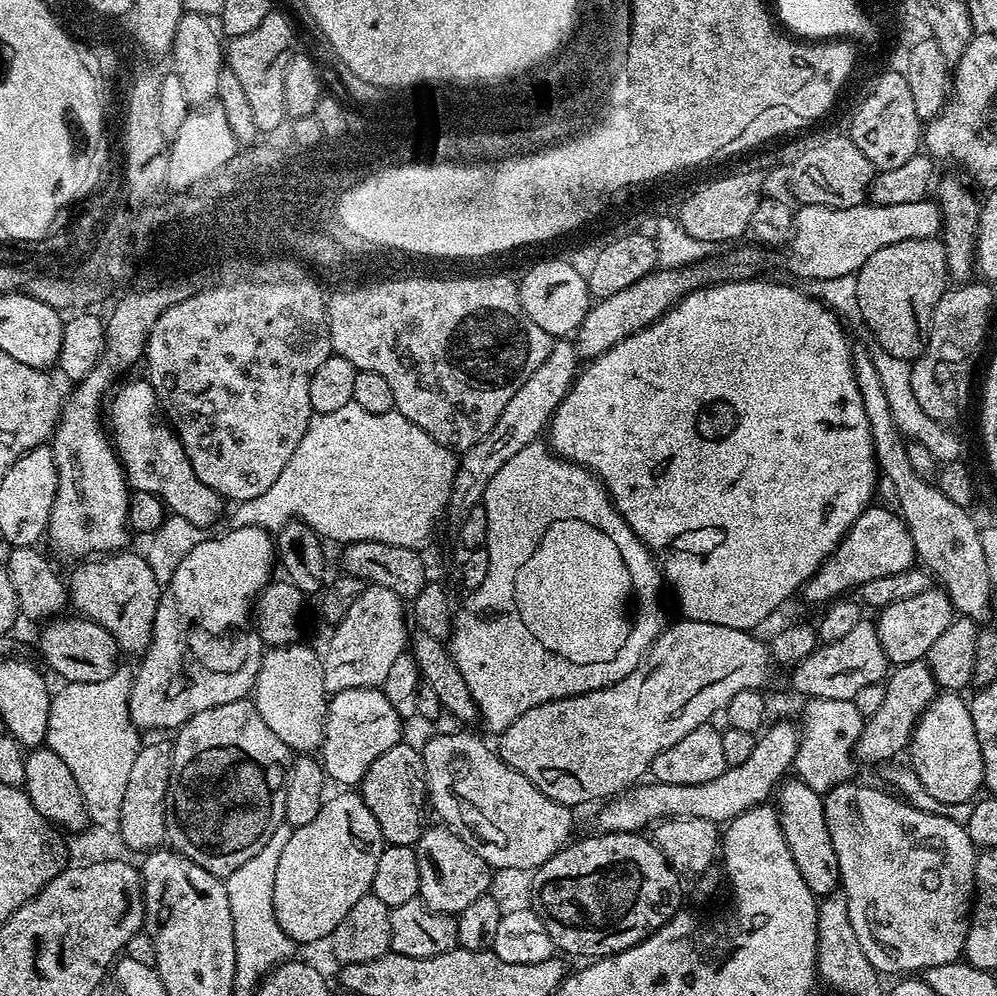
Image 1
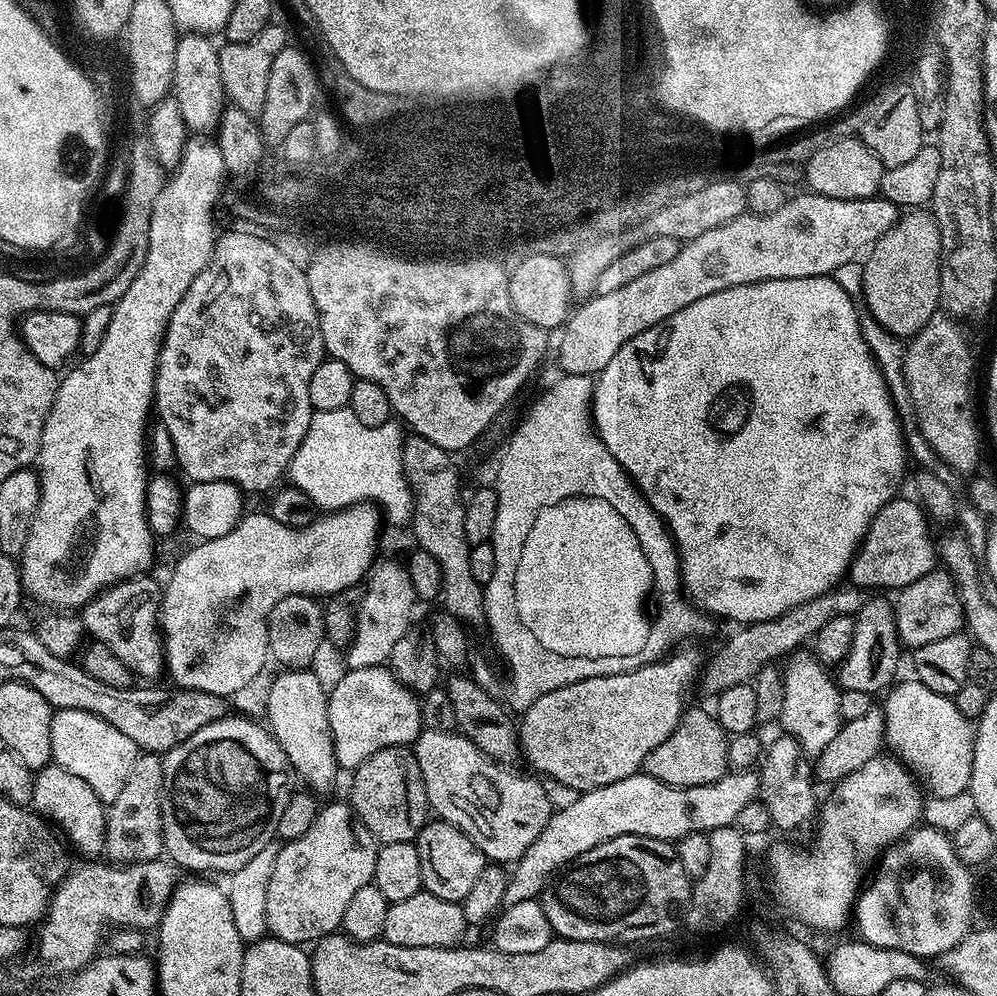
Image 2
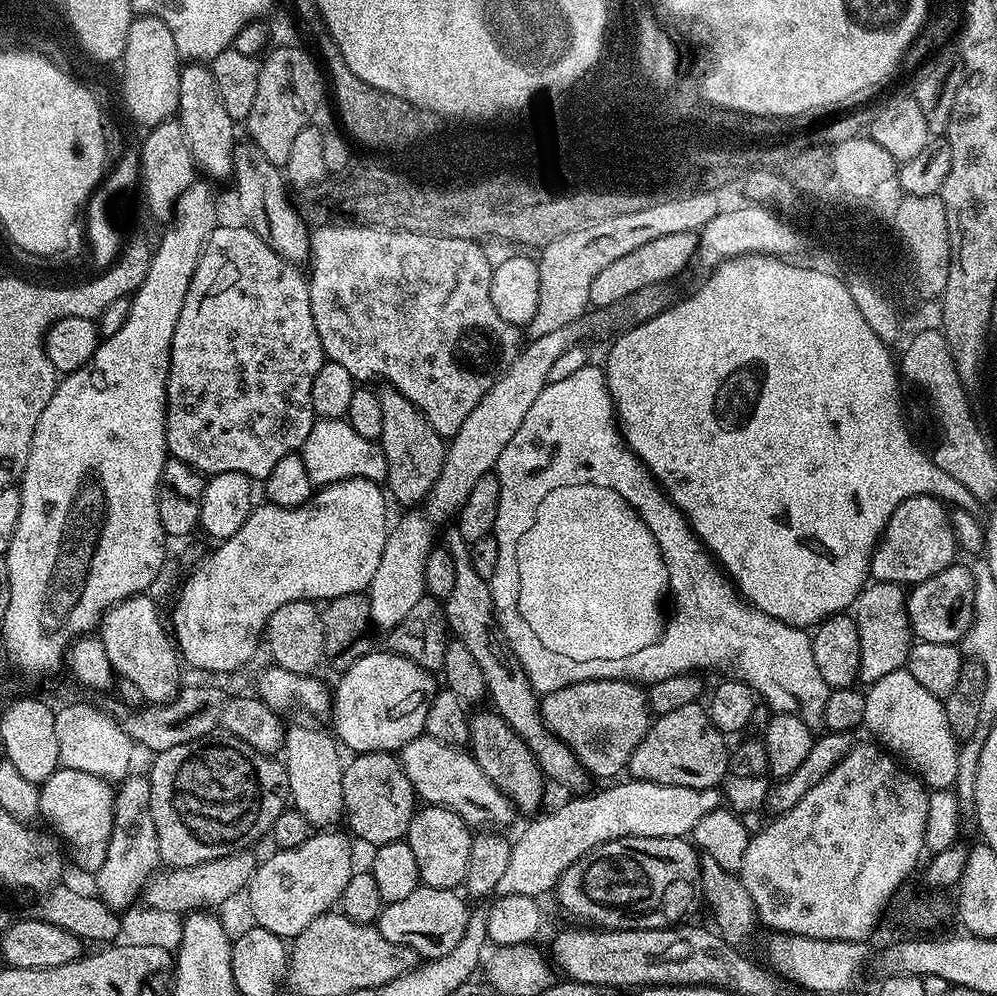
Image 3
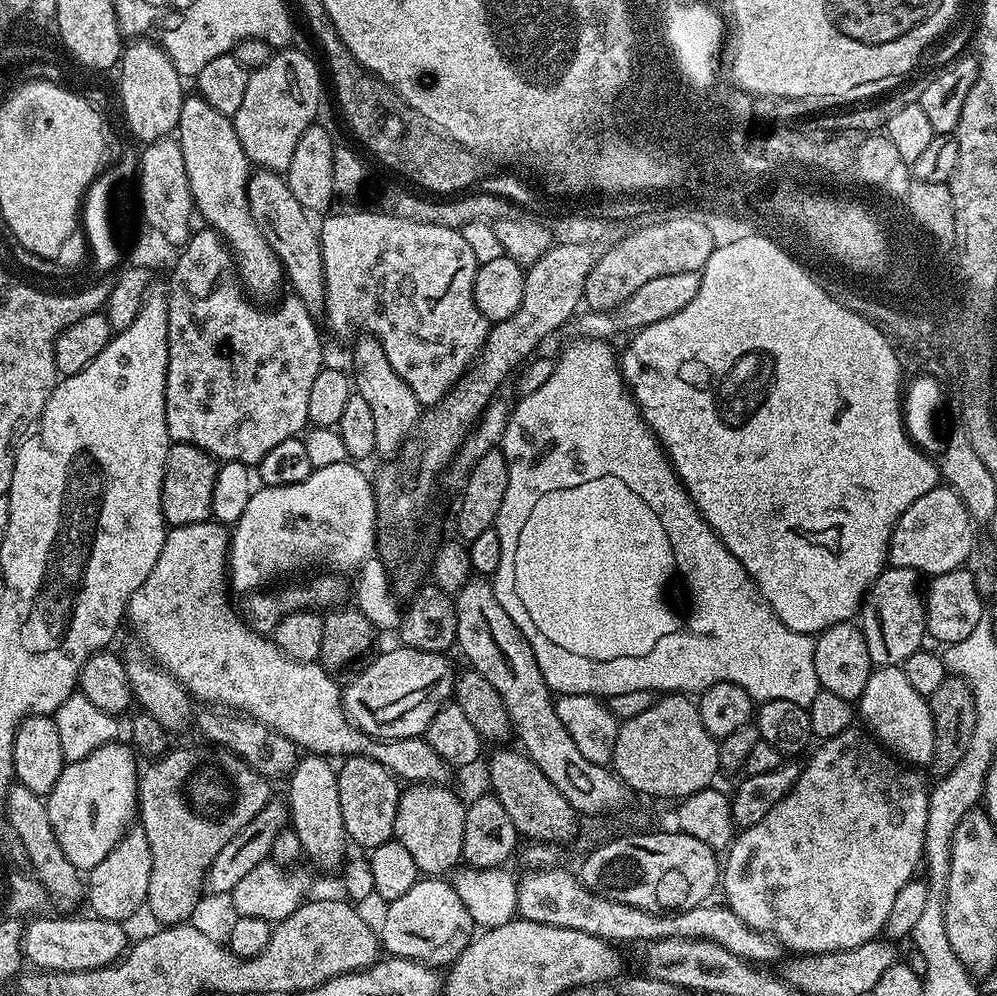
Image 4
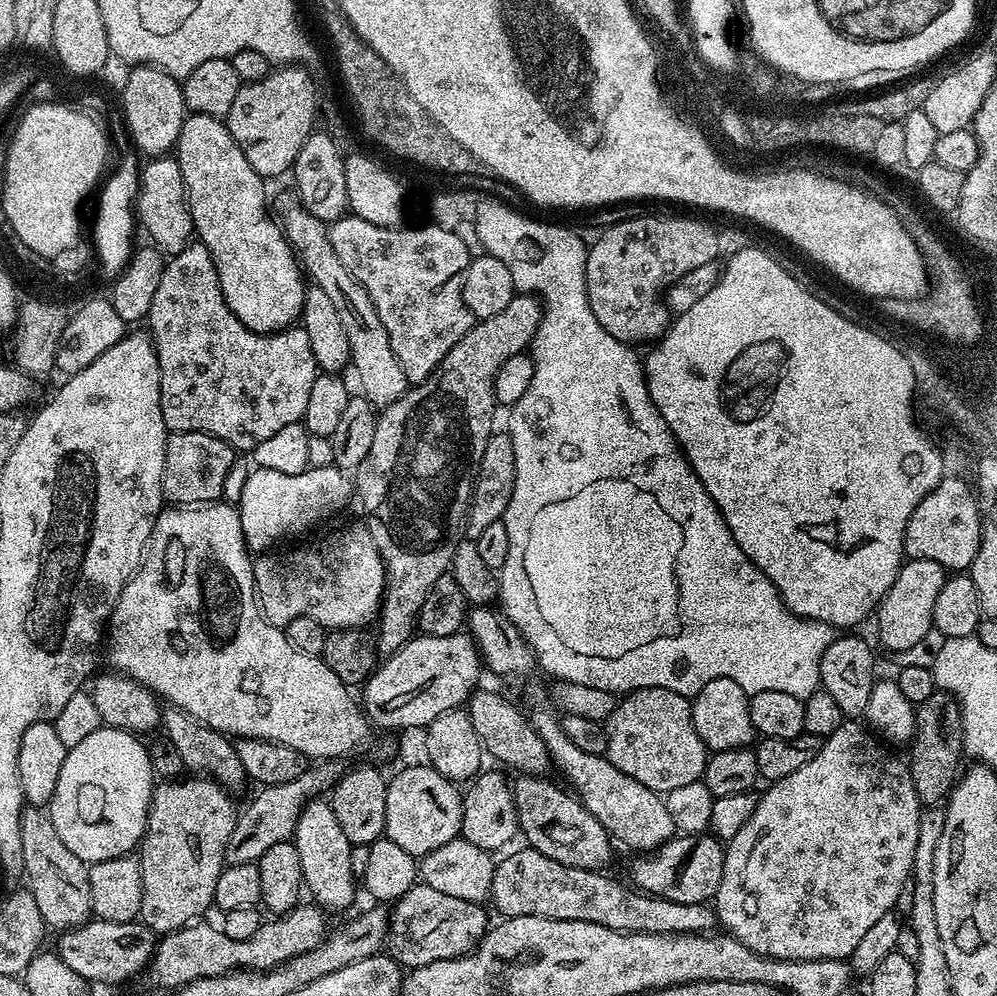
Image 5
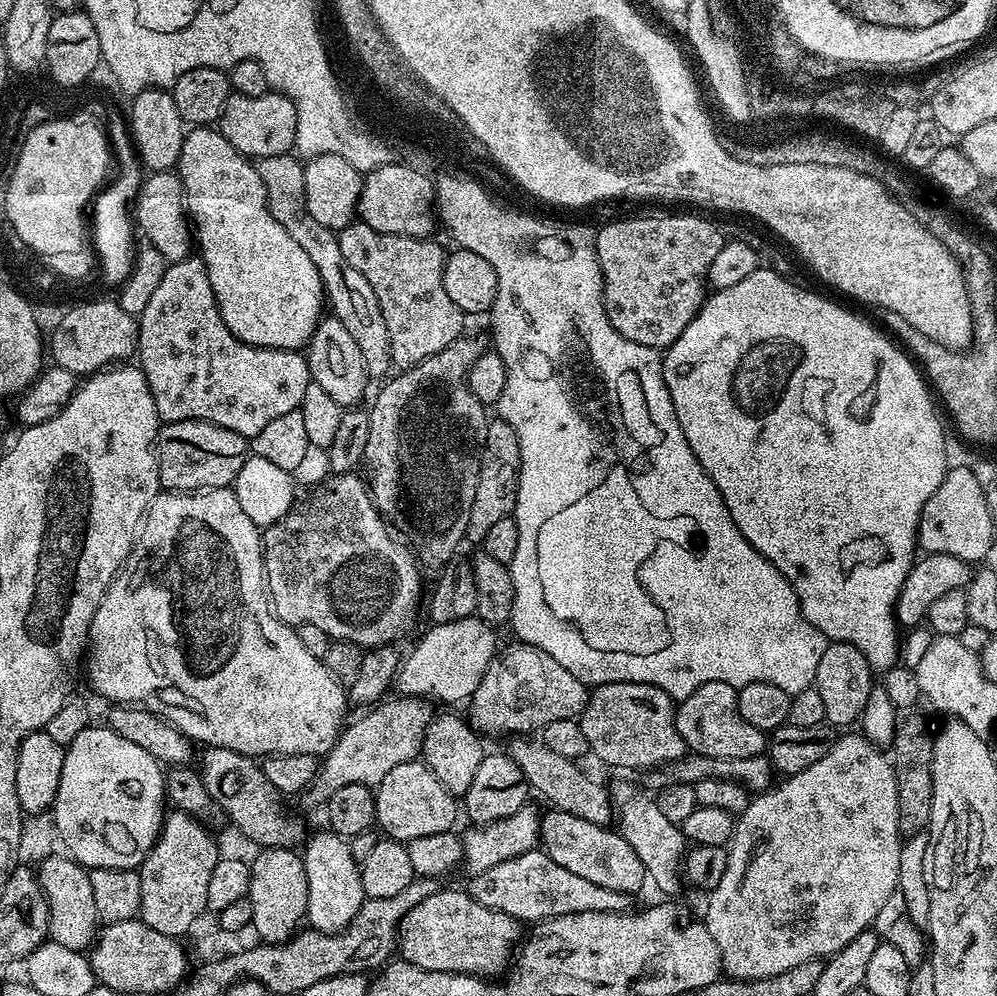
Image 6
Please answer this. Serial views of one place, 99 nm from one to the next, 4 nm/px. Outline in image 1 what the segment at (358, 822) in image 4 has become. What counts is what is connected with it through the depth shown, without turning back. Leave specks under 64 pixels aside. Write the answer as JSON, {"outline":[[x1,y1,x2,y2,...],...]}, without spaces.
{"outline":[[401,742,390,746,386,754,378,754,378,758,370,762,370,770,366,770,364,779,360,781,358,793,370,808,371,814,374,814,388,844,415,846,422,838,425,828,429,827,430,801,426,766,419,747,411,748,407,742]]}

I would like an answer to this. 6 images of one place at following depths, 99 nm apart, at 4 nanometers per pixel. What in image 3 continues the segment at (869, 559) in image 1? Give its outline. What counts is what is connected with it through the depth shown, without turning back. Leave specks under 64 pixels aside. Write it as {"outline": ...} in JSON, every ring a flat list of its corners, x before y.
{"outline":[[911,496,902,501,894,514,890,514,890,522,886,522,872,552,870,576,873,581,915,586,926,582,926,578,934,578,938,570,946,570,957,556,952,521,945,505,932,496]]}

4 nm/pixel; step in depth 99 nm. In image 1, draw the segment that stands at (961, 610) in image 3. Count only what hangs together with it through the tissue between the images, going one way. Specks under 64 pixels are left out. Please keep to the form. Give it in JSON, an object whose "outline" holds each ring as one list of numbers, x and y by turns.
{"outline":[[933,586,922,594,914,594,914,598,905,598,902,602,894,602,879,609,877,616,880,617,875,617,874,623,882,648,886,650,889,661,897,665,925,659,930,646,934,646,935,640,946,630,946,626,950,626,954,609,943,588]]}

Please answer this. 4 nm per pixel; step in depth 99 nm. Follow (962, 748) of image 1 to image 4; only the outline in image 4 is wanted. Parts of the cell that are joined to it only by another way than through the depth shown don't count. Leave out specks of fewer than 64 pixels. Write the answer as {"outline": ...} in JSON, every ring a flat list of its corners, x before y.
{"outline":[[895,664,873,667,870,682,866,682,866,690,862,690,858,701,858,716,864,719,863,727,893,757,912,766,933,763,936,735,928,697,918,694,918,690,910,686,903,667]]}

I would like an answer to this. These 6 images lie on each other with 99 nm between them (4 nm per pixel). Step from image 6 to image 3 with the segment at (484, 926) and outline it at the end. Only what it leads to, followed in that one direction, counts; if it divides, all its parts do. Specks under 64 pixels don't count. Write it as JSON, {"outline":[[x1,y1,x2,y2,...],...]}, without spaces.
{"outline":[[421,886,414,890,414,894,402,898,402,902,384,904,378,917,382,938,398,946,410,946,410,950,414,950,420,958,428,952,440,952,444,956,450,954,450,950,458,946,462,934,466,934,466,922,470,915,469,901,460,894,451,888]]}

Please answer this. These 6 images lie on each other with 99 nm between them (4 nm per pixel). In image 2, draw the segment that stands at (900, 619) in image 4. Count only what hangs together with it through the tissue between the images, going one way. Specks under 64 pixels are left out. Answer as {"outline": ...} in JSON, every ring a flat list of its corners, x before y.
{"outline":[[883,595,870,598,854,617,854,642,850,646,850,654,846,654,846,658,838,666,838,684,843,690,880,694,897,679,896,667,900,664,902,645,896,629,896,610,891,599,883,600,880,596]]}

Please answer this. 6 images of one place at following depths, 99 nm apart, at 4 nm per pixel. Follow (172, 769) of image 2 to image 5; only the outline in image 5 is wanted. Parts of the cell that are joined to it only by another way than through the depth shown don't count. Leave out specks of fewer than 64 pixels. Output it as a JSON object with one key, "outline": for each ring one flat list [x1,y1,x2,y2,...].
{"outline":[[192,774,187,778,165,779,163,782,157,783,152,789,152,801,150,802,150,810,148,811,148,825,144,831,144,838,140,841,138,849,138,859,140,869,142,870,142,910,139,919,148,927,148,929,157,934,167,934,177,932,179,928,184,928,187,924,199,921,200,916,207,908,213,907,215,898,215,887,218,883,219,875,222,874,226,867,224,855,226,854,226,846,230,842,230,834,234,834,234,826,236,825,236,817,238,815,238,804,231,800,229,789,221,786,218,781,211,779,203,774]]}

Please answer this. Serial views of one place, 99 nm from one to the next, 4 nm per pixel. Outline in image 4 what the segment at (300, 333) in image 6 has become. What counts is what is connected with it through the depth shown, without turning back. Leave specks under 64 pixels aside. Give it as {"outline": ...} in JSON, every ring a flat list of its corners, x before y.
{"outline":[[188,94,185,95,184,101,182,102,182,114,180,115,180,126,178,129,178,139,180,141,180,149,182,150,182,162,186,162,186,178,190,182,190,194,192,195,192,203,195,211,198,213,205,225,209,228,213,228,219,236,222,237,225,244,228,246,228,251,232,253,236,261,236,274,240,278,240,283,247,295,252,298,260,298,256,296,272,296,276,291,279,290,280,284,285,283,284,278,284,267,281,266,279,258,274,254,274,250,270,250,270,246,266,242,266,238,262,238,262,234,258,230,258,226,254,222,254,218,250,214,248,209,248,178,250,175,250,165,246,154,242,150,242,142,238,142,238,134,234,130,232,125,232,118,230,116,224,116,219,113,218,110,210,106,210,103,206,102,203,97,199,94]]}

